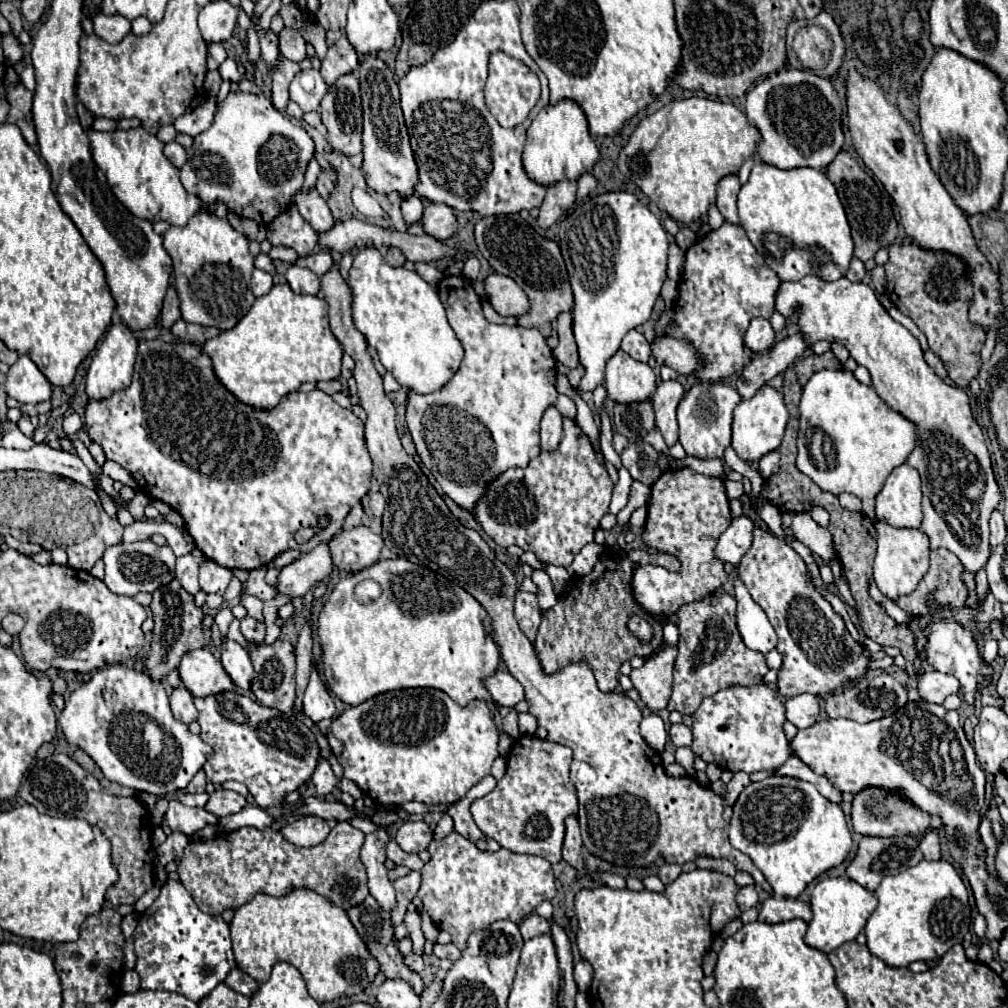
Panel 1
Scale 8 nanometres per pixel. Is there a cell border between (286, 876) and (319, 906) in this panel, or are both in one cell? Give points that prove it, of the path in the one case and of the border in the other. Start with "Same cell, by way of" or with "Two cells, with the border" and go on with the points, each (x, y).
Two cells, with the border (253, 898), (259, 893), (280, 897), (281, 895), (286, 895), (291, 889), (307, 888), (313, 889), (319, 895), (328, 897), (332, 904), (346, 910)

